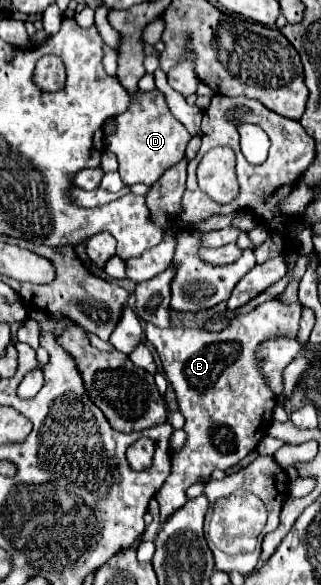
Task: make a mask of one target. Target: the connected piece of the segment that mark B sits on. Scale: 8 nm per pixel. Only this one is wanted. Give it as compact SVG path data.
M271 300L259 304L249 314L237 316L231 326L221 332L209 332L205 328L161 330L155 324L145 326L145 338L157 348L163 372L175 388L179 410L185 416L183 430L187 432L187 444L183 450L173 454L171 474L157 492L161 522L165 522L169 512L175 512L187 502L185 490L191 484L201 476L209 478L217 468L229 470L239 464L267 434L277 400L273 392L265 388L261 372L257 372L255 348L269 336L297 336L299 318L299 302L281 304L279 300Z

